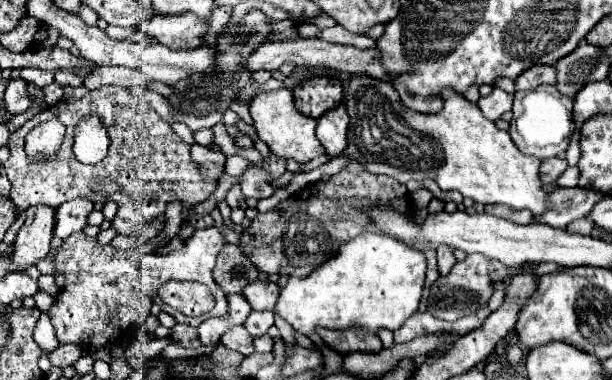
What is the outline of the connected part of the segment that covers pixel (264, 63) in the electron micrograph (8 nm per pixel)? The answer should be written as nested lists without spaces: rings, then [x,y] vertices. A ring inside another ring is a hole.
[[[296,39],[296,41],[272,41],[262,45],[260,49],[256,49],[256,53],[248,59],[248,67],[250,71],[274,71],[278,69],[284,61],[292,61],[296,65],[306,65],[306,67],[332,67],[344,73],[362,73],[362,75],[370,75],[374,79],[384,79],[388,81],[388,73],[384,73],[384,67],[380,65],[380,53],[376,53],[376,49],[358,49],[352,45],[336,45],[336,43],[328,43],[322,39]]]

